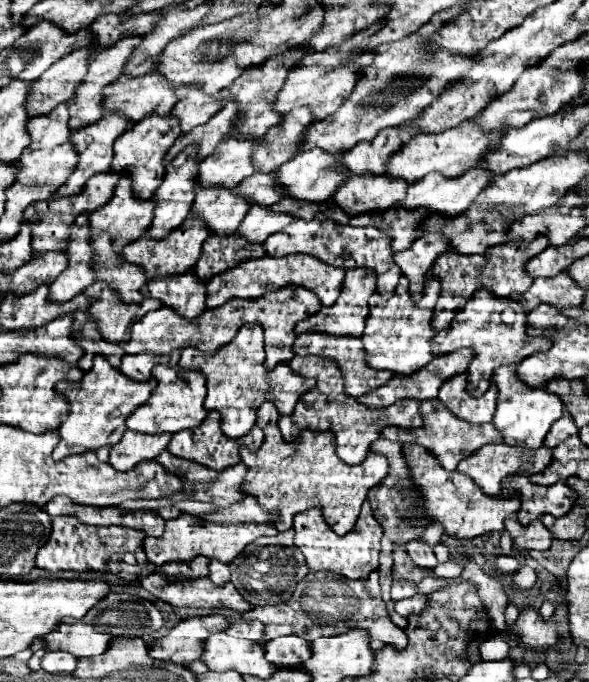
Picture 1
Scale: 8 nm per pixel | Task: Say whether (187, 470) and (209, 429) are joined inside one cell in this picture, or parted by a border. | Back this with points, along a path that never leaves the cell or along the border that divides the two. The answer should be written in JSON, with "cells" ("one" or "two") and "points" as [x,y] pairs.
{"cells":"two","points":[[166,450],[172,456],[180,457],[187,461],[194,461],[196,464],[216,472],[223,472],[225,469],[231,468],[240,462]]}

